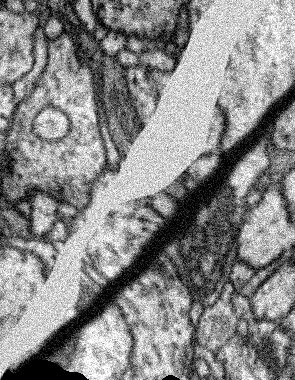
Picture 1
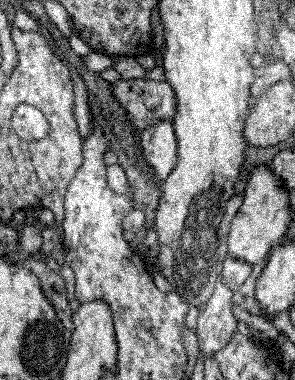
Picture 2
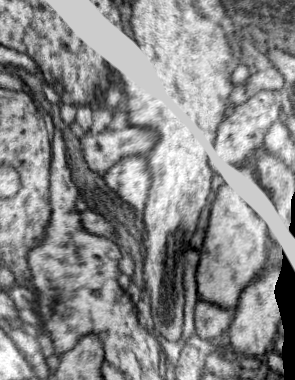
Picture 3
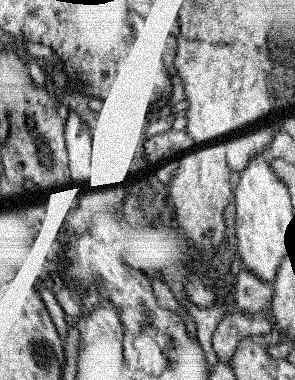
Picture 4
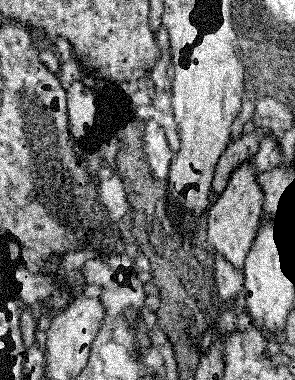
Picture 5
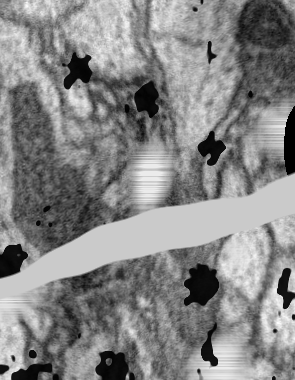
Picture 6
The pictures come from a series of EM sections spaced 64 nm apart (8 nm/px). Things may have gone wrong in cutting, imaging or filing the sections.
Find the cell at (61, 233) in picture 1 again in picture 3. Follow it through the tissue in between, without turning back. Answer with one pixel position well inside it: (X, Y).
(22, 296)

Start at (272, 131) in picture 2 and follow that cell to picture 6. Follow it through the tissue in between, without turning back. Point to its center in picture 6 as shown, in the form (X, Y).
(208, 176)

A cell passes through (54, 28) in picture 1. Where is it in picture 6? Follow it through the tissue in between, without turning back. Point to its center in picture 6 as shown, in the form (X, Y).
(56, 65)

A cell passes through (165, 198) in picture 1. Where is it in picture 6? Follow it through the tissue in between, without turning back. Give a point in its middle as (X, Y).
(124, 192)

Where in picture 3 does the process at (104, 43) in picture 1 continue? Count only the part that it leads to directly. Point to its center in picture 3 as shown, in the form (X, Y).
(69, 114)

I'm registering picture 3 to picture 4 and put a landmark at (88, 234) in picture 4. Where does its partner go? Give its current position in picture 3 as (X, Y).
(89, 269)

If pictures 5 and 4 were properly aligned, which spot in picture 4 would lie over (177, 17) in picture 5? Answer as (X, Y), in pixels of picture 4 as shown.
(195, 56)

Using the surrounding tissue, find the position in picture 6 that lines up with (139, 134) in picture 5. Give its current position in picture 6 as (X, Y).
(137, 136)

